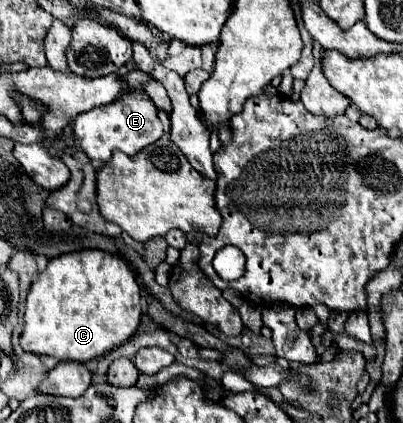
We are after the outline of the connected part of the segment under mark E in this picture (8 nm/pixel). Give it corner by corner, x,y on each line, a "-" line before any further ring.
139,69
135,71
125,71
121,75
121,85
125,85
123,93
109,105
91,109
89,113
81,113
73,119
73,131
79,147
87,153
87,157
95,163
105,163
109,161
111,153
115,149
135,155
143,147
155,143
163,135
163,123
157,115
157,107
149,93
145,91
145,85
151,81
149,73
143,73

